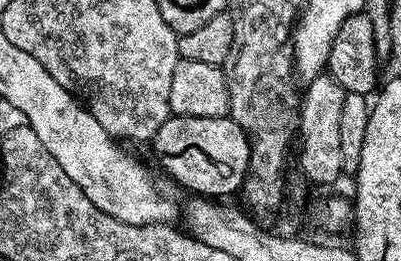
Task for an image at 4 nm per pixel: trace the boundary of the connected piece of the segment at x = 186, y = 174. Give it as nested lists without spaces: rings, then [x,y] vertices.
[[[171,115],[156,131],[152,139],[154,153],[162,164],[162,169],[178,185],[191,189],[194,195],[202,199],[226,199],[229,193],[234,193],[245,186],[246,174],[250,171],[250,140],[245,131],[235,123],[234,118],[227,115],[216,119],[200,119],[199,117],[175,117]]]

